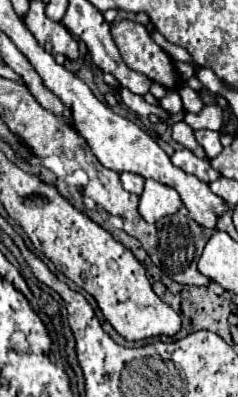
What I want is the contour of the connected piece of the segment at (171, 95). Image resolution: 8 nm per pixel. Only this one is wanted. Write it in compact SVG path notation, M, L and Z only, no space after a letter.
M175 89L168 90L166 96L159 100L158 105L170 114L178 114L184 110L181 97Z

